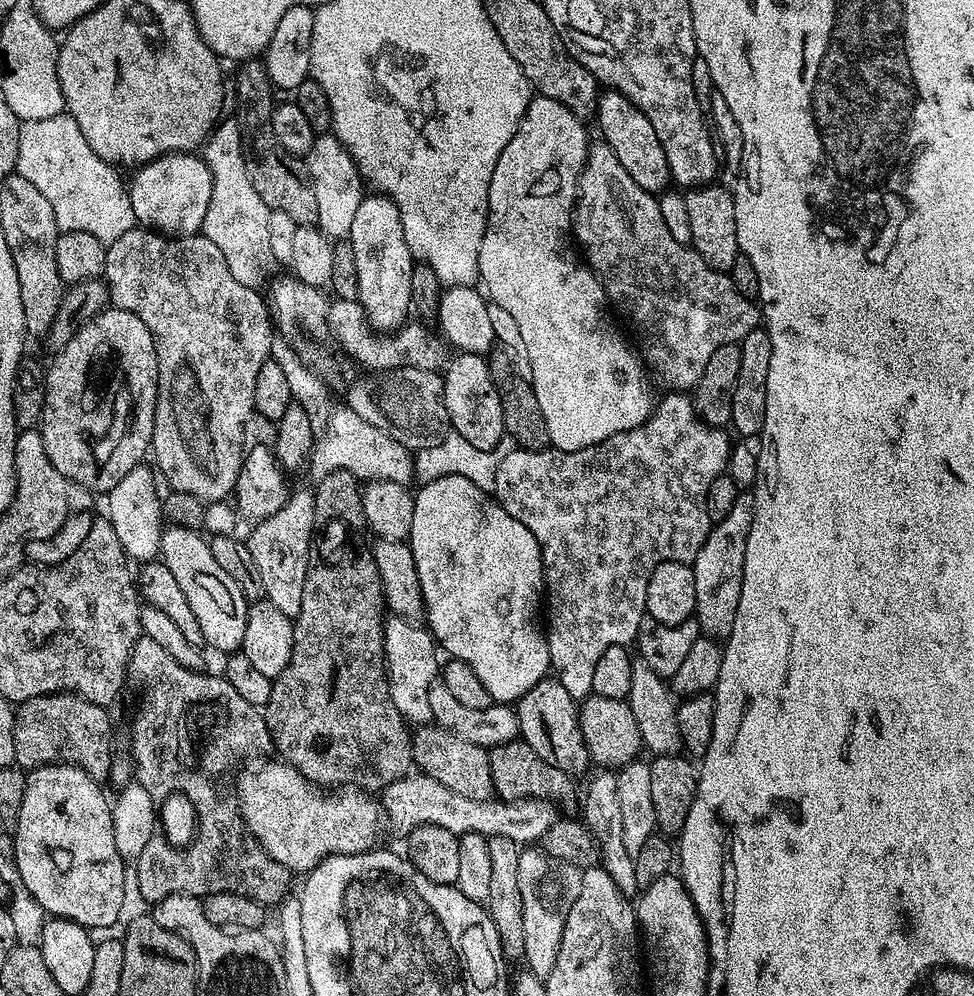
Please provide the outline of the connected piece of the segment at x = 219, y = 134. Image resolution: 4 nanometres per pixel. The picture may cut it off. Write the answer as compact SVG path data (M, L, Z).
M234 116L221 119L212 129L202 146L202 159L211 172L210 205L203 219L201 235L210 239L221 251L226 264L238 282L247 288L261 287L274 261L270 254L270 212L259 197L249 174L246 173L245 158L241 150L240 123Z

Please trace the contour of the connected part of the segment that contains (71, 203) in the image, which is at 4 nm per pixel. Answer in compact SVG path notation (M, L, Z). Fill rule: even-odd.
M66 112L54 115L53 118L39 119L35 122L25 121L20 128L17 175L26 178L32 186L46 197L54 212L57 229L60 232L83 230L98 238L105 246L118 238L136 224L136 215L130 206L129 194L125 181L122 182L119 172L113 165L106 163L91 149L78 122Z

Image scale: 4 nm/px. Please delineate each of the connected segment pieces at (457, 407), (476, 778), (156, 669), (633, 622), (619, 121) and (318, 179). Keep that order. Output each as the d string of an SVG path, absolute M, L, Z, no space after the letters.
M461 352L449 359L444 378L444 401L451 431L466 438L479 450L490 451L505 436L504 419L502 418L502 402L498 402L498 390L494 390L494 382L490 378L488 361L483 355Z
M432 722L417 727L410 737L415 767L425 776L442 782L442 786L450 786L450 790L454 790L454 794L462 794L462 798L493 799L494 789L490 774L489 749L482 745L474 745L473 742L468 742L458 734Z
M143 634L136 640L128 659L128 675L132 682L138 682L148 692L146 710L135 716L130 728L135 783L145 787L157 804L174 793L183 793L195 805L197 816L196 833L184 847L172 845L161 834L152 836L150 842L146 842L142 854L134 861L136 888L141 898L155 906L162 898L170 898L170 894L203 898L210 894L233 892L261 906L279 905L289 895L288 868L282 866L282 862L274 862L274 858L270 858L270 854L266 854L262 845L252 837L252 832L240 816L239 801L231 788L230 776L228 780L228 773L239 762L273 751L272 735L263 711L240 697L238 690L223 675L208 676L206 672L184 668L158 642Z
M672 390L667 393L668 397L664 401L657 403L653 407L652 414L642 426L638 426L629 432L614 434L614 438L606 438L606 442L586 446L582 450L573 452L559 452L551 446L541 448L517 447L516 451L506 455L502 464L498 466L495 499L500 505L534 538L540 547L540 557L544 563L544 587L546 589L546 635L548 637L548 649L550 650L551 671L555 679L566 686L570 698L577 702L583 702L585 698L593 695L594 686L594 666L598 666L598 658L610 646L631 645L635 641L640 624L646 615L646 586L650 586L650 574L654 574L657 564L664 560L673 560L683 564L695 560L698 550L706 542L708 532L711 530L713 521L706 514L706 492L710 490L710 482L714 478L725 475L728 466L728 455L732 453L733 441L728 440L729 433L723 427L707 424L700 419L693 397L680 390Z
M615 90L601 91L594 120L600 123L603 143L618 154L618 162L626 166L626 174L630 174L630 178L634 178L642 190L659 194L669 187L672 175L666 153L662 151L662 142L658 142L658 133L654 131L654 126L650 126L650 118L646 118L646 114L642 114L642 110L638 110L630 98Z
M331 132L319 133L304 156L311 188L317 199L317 227L331 240L344 240L354 222L355 211L364 197L364 183L356 160Z

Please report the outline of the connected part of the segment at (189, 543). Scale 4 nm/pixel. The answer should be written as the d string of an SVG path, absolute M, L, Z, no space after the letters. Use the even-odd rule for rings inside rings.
M168 526L161 531L159 552L159 559L166 570L174 574L174 579L186 597L186 603L190 610L194 610L194 618L198 618L204 644L223 654L241 651L250 601L242 594L238 582L234 582L234 578L230 578L230 574L218 566L214 554L210 554L208 540L199 531Z

